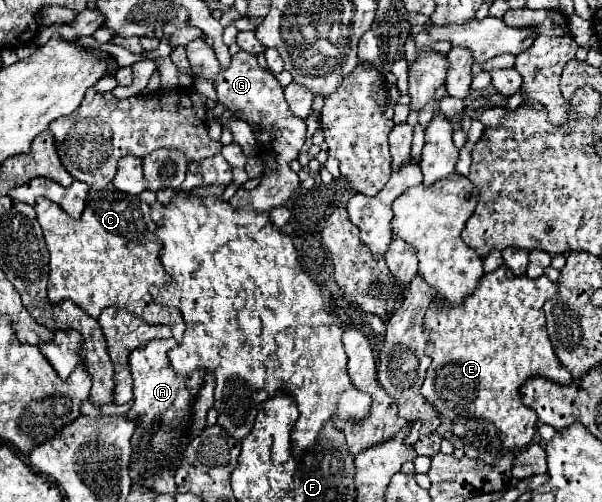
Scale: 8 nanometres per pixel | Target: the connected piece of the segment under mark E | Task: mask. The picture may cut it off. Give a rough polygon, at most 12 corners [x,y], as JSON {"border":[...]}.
{"border":[[485,273],[425,315],[437,433],[495,463],[533,439],[519,387],[569,383],[545,275]]}

